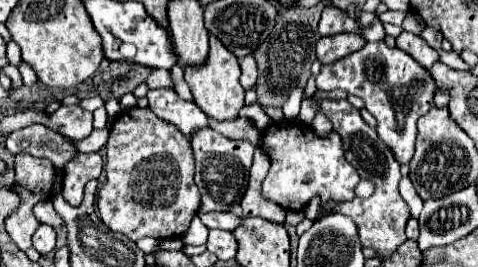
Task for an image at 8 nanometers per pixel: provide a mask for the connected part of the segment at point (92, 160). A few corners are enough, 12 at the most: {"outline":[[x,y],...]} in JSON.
{"outline":[[77,154],[63,168],[63,198],[83,202],[85,184],[99,178],[101,156]]}

